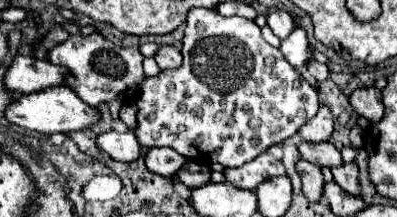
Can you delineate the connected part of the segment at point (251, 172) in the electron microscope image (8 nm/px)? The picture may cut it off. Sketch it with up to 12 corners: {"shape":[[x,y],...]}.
{"shape":[[261,153],[223,175],[239,189],[255,189],[267,177],[285,175],[283,163]]}

